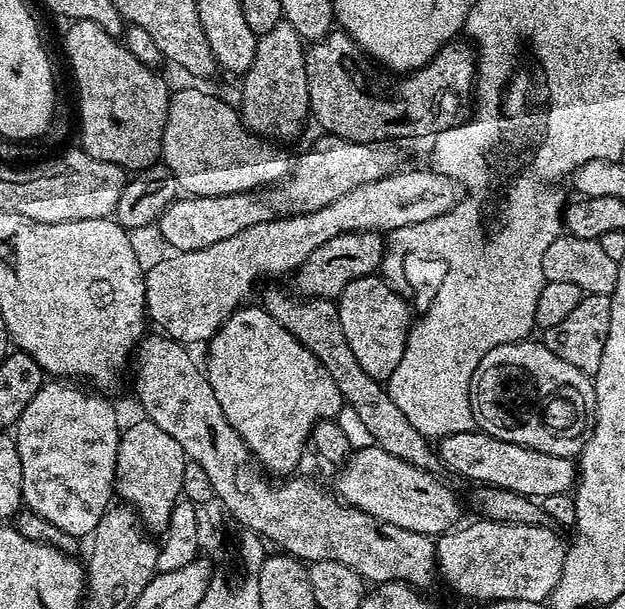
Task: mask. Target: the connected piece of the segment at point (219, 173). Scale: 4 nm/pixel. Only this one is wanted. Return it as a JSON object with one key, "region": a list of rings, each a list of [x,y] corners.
{"region":[[[179,90],[170,95],[161,162],[173,172],[184,195],[213,198],[282,183],[290,175],[293,162],[271,146],[243,125],[234,105],[203,90]]]}

